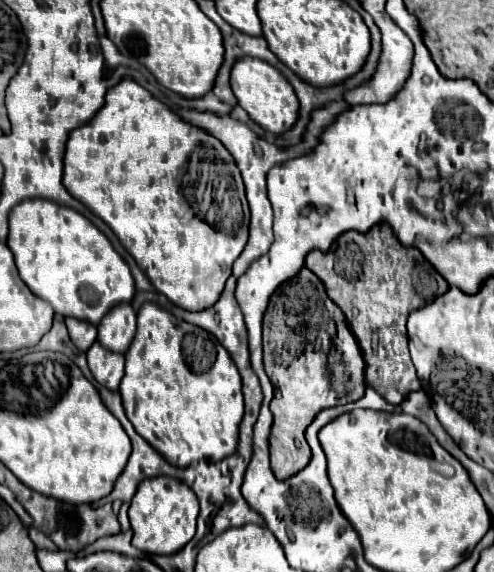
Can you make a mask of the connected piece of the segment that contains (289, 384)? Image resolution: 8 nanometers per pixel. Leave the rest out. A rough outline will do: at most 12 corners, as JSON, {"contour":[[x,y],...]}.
{"contour":[[308,268],[264,314],[276,394],[270,464],[310,462],[304,432],[364,396],[364,358]]}

